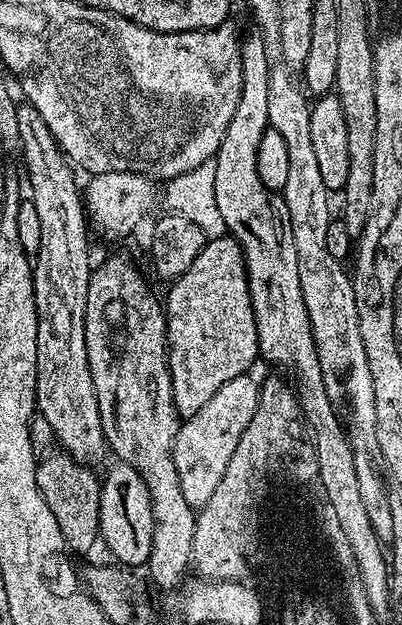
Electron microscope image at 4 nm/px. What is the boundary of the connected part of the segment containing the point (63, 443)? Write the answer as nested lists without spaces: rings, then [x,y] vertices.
[[[30,104],[17,105],[19,153],[28,169],[26,186],[32,189],[32,206],[40,225],[40,247],[34,250],[32,279],[38,312],[36,357],[37,413],[49,421],[61,449],[87,466],[108,454],[101,426],[97,392],[86,356],[86,296],[94,262],[88,259],[88,226],[81,187],[76,187],[74,167],[54,140],[46,120]]]

